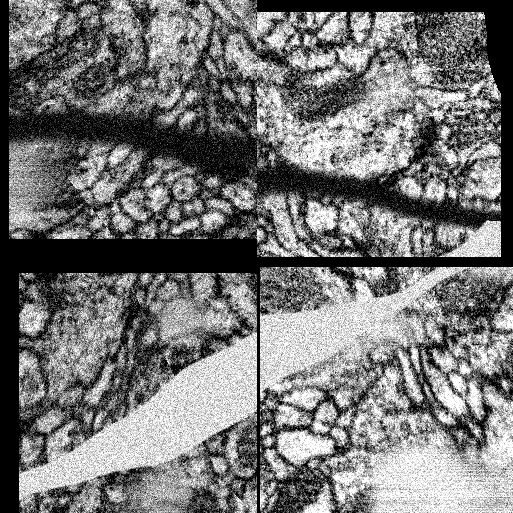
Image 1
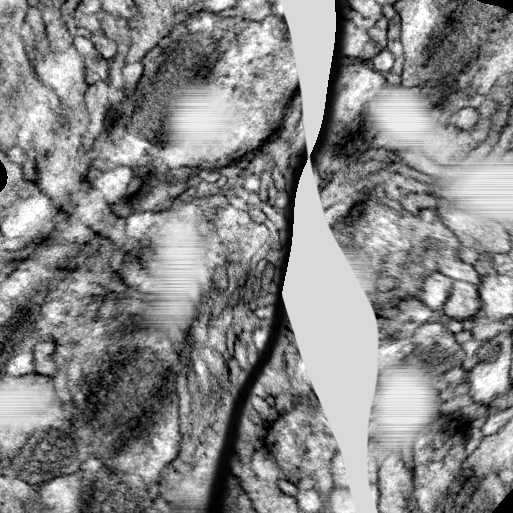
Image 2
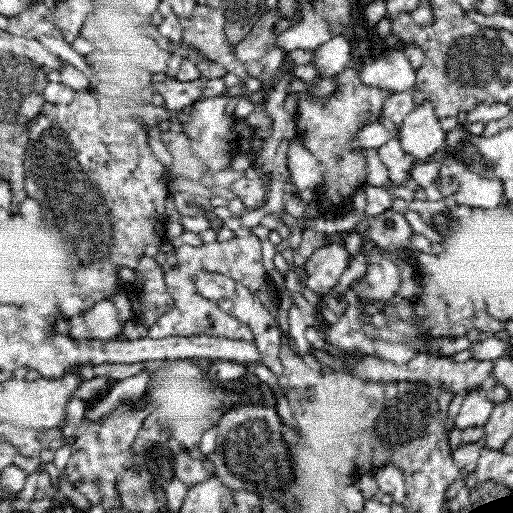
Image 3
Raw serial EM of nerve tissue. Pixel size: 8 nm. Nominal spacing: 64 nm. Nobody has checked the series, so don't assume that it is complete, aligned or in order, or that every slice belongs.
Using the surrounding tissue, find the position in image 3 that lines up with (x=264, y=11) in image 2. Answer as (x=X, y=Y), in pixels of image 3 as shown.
(x=66, y=95)

